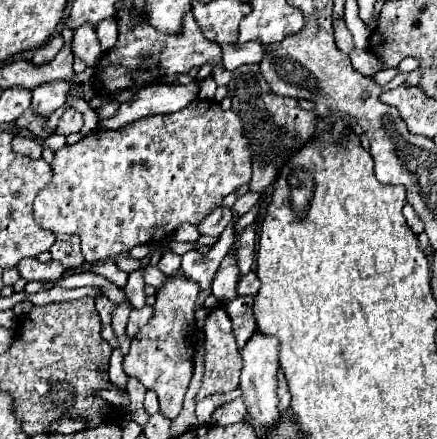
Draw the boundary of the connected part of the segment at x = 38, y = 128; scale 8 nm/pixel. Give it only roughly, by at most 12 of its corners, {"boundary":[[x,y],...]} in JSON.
{"boundary":[[28,108],[16,128],[30,130],[38,140],[52,132],[46,126],[48,116],[38,116]]}

